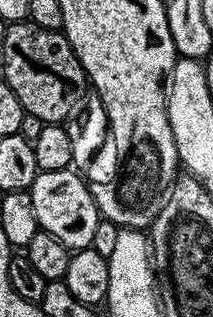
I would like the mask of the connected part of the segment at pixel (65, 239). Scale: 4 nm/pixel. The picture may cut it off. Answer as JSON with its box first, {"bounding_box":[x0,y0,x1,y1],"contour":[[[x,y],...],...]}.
{"bounding_box":[30,170,100,253],"contour":[[[77,170],[39,171],[36,181],[30,186],[32,209],[36,209],[36,221],[41,230],[52,233],[60,245],[73,253],[93,244],[96,225],[100,218],[100,203],[89,191],[87,180]]]}

